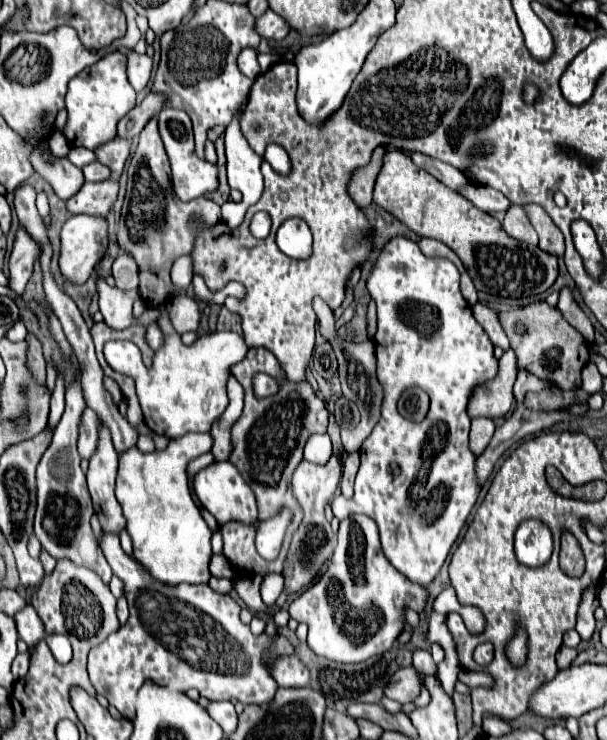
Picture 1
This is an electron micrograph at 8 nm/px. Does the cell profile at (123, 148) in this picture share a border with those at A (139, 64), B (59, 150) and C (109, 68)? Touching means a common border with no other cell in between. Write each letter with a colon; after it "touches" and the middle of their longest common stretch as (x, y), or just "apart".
A: apart
B: apart
C: touches (105, 142)

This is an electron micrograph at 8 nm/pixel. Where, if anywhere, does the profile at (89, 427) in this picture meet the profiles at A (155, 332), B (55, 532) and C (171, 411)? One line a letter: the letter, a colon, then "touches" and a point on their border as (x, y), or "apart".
A: apart
B: touches (78, 433)
C: apart

